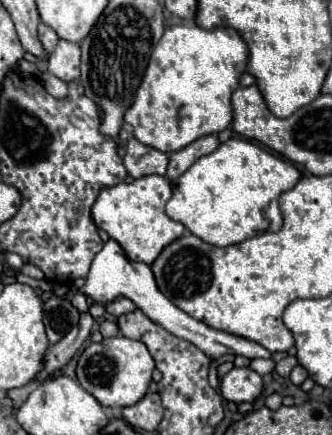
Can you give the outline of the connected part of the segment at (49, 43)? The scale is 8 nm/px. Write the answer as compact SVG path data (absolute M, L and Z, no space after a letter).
M41 23L41 25L39 25L39 41L41 41L45 53L49 55L49 53L53 53L59 37L57 37L57 33L55 33L53 29L49 29L45 23Z

